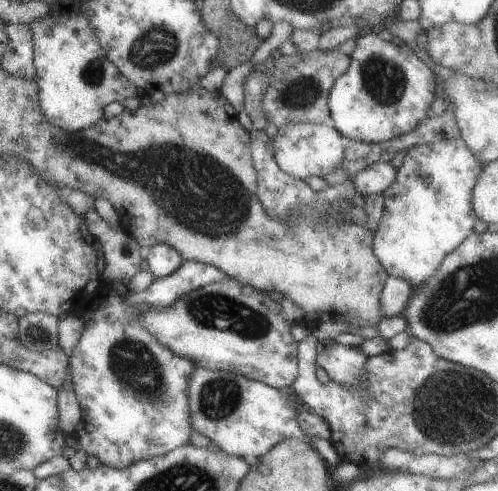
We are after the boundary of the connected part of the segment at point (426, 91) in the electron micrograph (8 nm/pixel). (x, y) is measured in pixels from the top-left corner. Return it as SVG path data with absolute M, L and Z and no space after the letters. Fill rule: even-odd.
M386 28L358 35L348 70L327 96L330 122L348 140L383 143L414 130L428 115L439 91L434 72L416 52Z

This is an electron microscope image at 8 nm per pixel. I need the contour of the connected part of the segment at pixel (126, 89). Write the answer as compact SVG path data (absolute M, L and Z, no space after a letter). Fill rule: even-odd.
M54 10L29 22L33 34L35 78L38 85L38 98L45 120L65 131L76 132L95 124L104 116L104 109L115 100L122 103L126 98L138 97L137 88L108 60L100 46L95 30L90 26L87 14Z

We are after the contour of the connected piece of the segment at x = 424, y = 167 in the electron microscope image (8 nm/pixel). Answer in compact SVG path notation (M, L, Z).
M461 136L438 139L406 149L403 164L397 170L394 182L381 192L384 197L383 215L373 238L374 254L389 276L405 279L412 288L423 285L439 269L444 257L473 233L478 218L471 204L472 191L482 169L482 162L468 150Z

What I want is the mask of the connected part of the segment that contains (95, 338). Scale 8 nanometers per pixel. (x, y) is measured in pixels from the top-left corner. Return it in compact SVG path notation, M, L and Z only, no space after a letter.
M102 281L100 287L92 296L88 296L86 302L85 312L84 314L82 313L81 317L83 320L82 336L69 357L69 373L73 380L72 386L76 396L79 397L79 403L81 404L83 412L82 420L75 430L75 433L78 434L76 443L79 443L80 448L82 448L84 452L87 452L88 455L92 454L92 456L96 456L102 465L115 469L123 469L135 462L152 457L159 457L175 448L187 445L190 441L190 436L195 432L190 420L191 410L189 407L187 386L189 385L189 379L196 365L187 358L175 355L174 353L172 354L172 351L170 352L168 348L164 348L164 345L161 345L157 338L154 338L145 328L142 328L137 320L139 319L141 310L147 306L144 304L128 305L125 302L125 297L119 296L116 290L114 290L113 284Z

